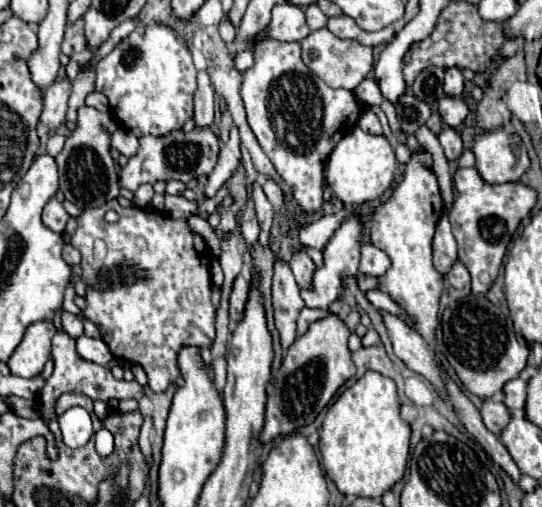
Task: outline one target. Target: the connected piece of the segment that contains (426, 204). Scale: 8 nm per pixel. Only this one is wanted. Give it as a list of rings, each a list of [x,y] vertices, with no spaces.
[[[413,155],[407,163],[403,181],[395,187],[389,201],[377,207],[371,219],[371,243],[383,249],[393,261],[391,269],[379,277],[381,291],[385,291],[401,309],[415,317],[415,327],[431,349],[435,347],[437,309],[439,297],[443,293],[443,275],[437,273],[431,263],[431,241],[441,215],[443,199],[439,193],[437,177],[433,169],[423,167]]]

